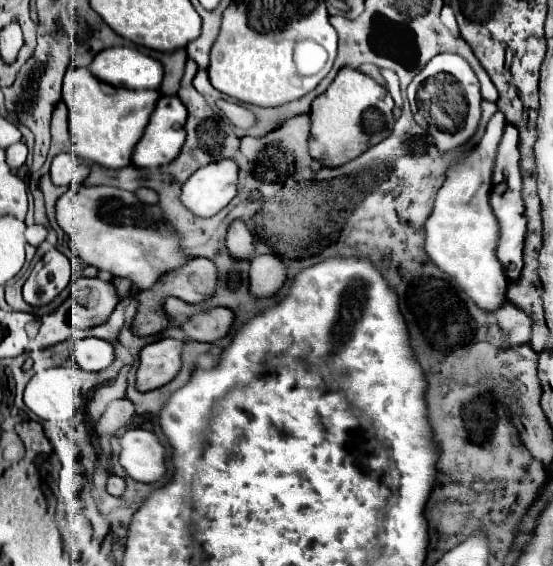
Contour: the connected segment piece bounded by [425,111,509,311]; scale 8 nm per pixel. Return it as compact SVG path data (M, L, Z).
M497 111L487 123L481 143L469 155L447 171L447 179L437 193L435 209L425 223L425 251L429 259L447 275L451 275L463 291L483 311L497 311L507 301L507 277L501 263L495 259L495 243L499 225L489 207L491 173L495 153L505 129L505 115Z

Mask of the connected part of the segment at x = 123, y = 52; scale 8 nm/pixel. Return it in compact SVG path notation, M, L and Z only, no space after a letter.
M111 47L95 55L89 71L113 87L159 89L163 67L133 47Z

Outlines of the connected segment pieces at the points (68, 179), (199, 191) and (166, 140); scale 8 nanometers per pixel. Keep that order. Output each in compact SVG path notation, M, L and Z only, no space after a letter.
M59 153L53 163L51 163L51 181L53 185L71 185L71 183L79 183L81 181L81 175L83 179L87 177L89 169L83 165L79 165L75 161L75 157L71 153Z
M229 159L197 169L181 187L179 201L197 217L213 217L237 193L237 165Z
M159 97L155 111L151 113L151 119L145 127L143 137L139 139L139 143L135 145L133 151L133 165L135 167L161 167L161 165L169 165L181 151L183 143L185 143L185 121L187 121L187 109L183 107L179 97Z

